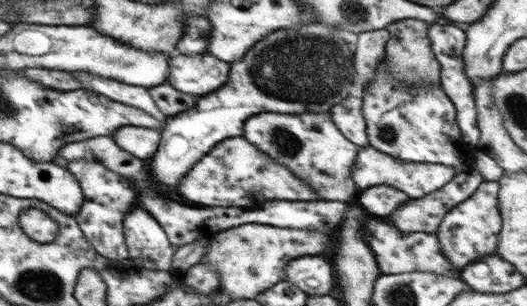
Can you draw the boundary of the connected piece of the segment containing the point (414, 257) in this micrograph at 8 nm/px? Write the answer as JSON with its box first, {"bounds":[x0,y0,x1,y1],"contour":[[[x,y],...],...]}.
{"bounds":[363,215,461,277],"contour":[[[367,215],[367,221],[363,226],[364,240],[373,251],[380,273],[385,275],[397,275],[411,272],[436,273],[443,277],[460,277],[461,268],[455,267],[443,253],[441,244],[435,234],[425,232],[402,232],[389,225],[385,219]]]}

